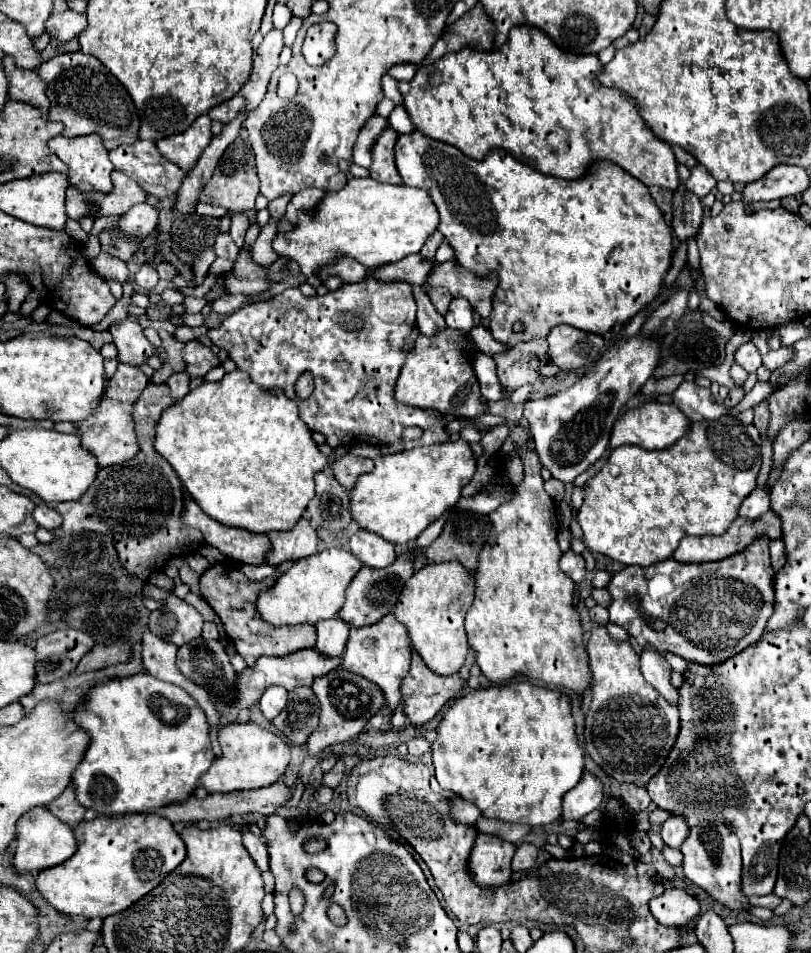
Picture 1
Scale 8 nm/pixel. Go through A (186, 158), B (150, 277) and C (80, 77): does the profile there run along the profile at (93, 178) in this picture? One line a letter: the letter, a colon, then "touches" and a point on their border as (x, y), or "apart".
A: apart
B: apart
C: touches (88, 134)

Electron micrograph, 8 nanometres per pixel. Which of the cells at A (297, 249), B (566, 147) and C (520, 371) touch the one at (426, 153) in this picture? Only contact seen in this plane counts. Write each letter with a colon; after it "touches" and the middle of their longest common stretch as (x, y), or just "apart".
A: touches (430, 200)
B: touches (529, 163)
C: touches (528, 340)

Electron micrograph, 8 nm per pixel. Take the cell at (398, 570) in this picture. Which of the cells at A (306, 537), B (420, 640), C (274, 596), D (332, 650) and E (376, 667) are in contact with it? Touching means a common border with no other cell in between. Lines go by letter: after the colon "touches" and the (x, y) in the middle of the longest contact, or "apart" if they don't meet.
A: apart
B: touches (401, 589)
C: touches (346, 589)
D: touches (344, 621)
E: touches (372, 623)

